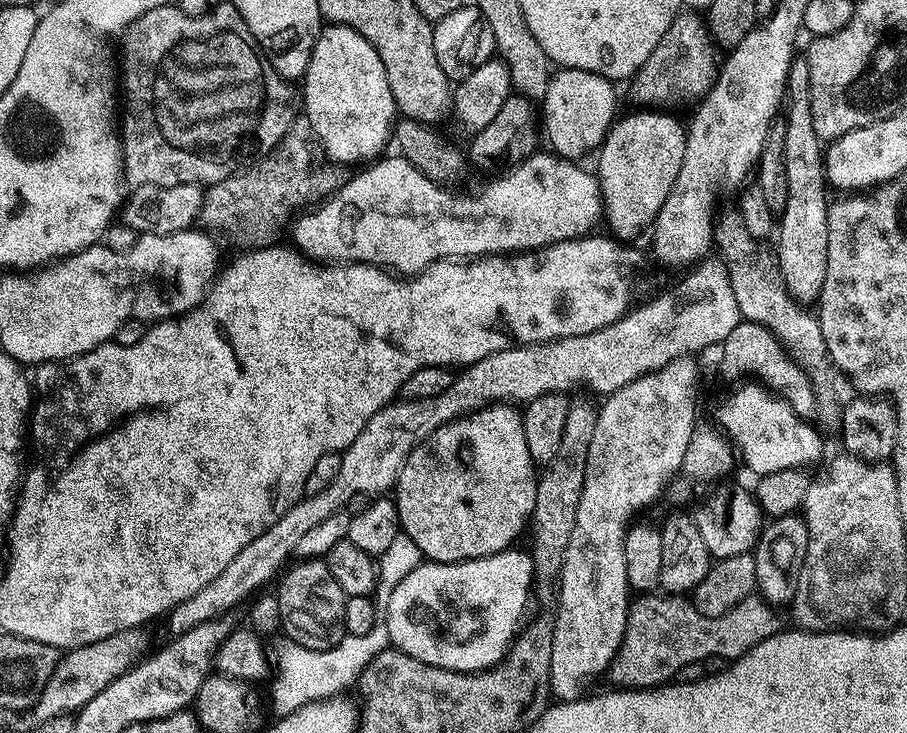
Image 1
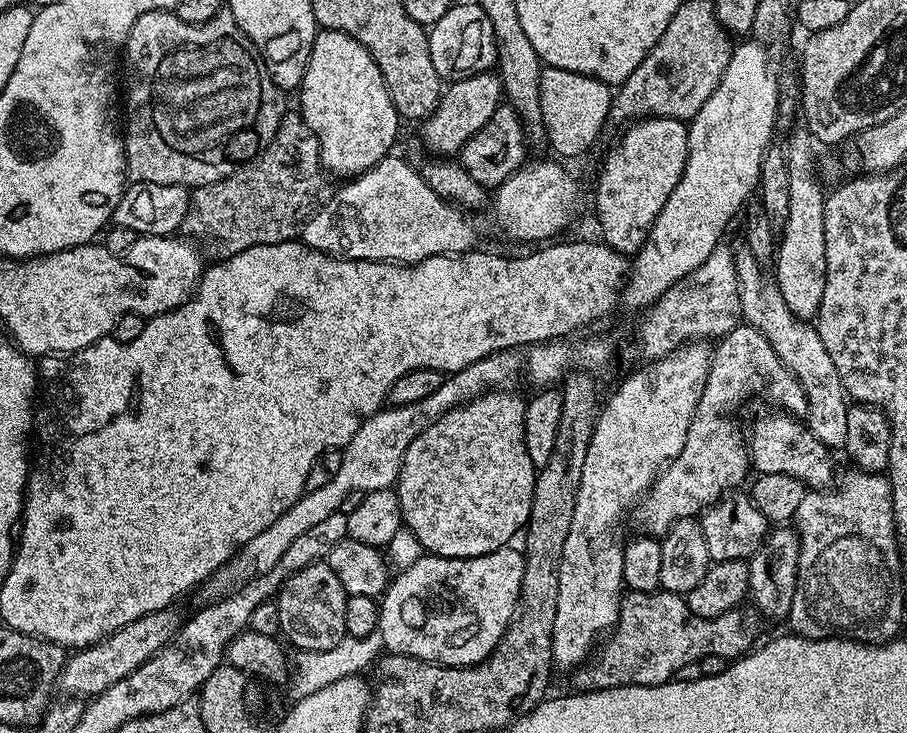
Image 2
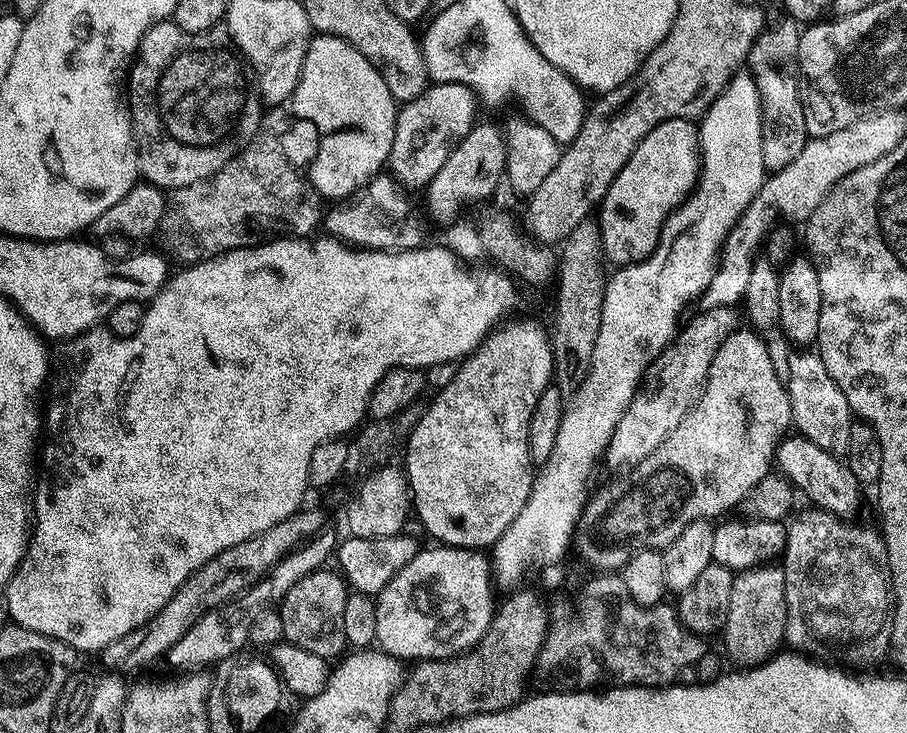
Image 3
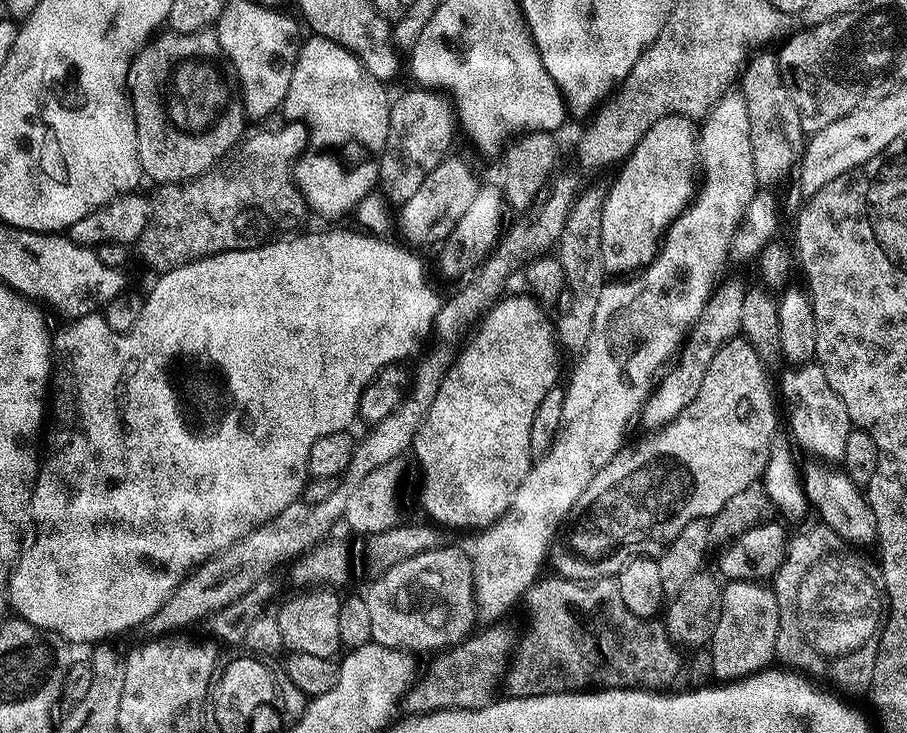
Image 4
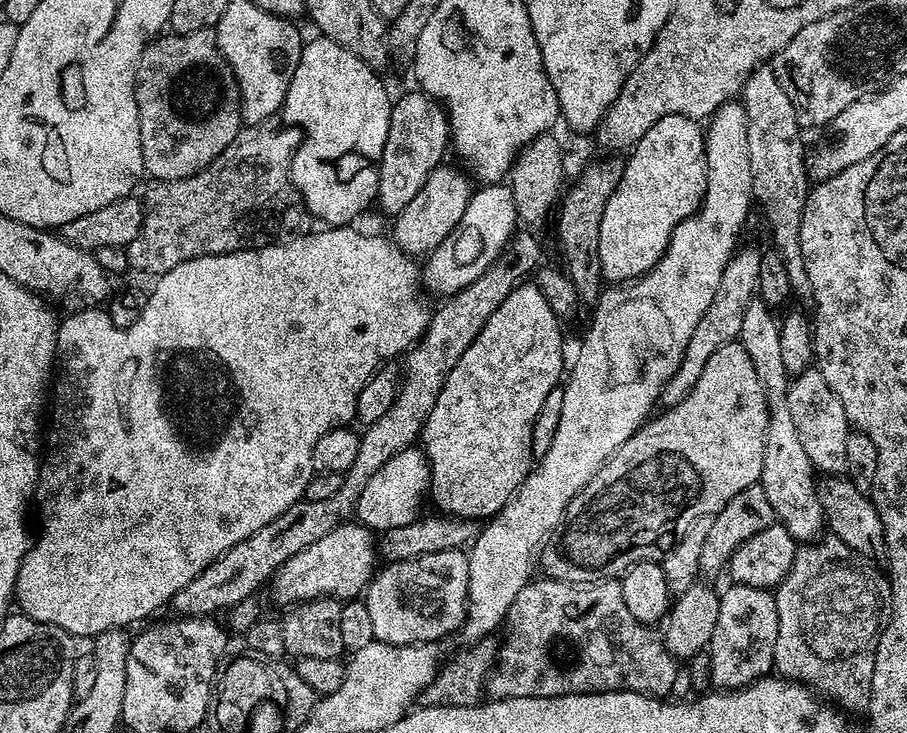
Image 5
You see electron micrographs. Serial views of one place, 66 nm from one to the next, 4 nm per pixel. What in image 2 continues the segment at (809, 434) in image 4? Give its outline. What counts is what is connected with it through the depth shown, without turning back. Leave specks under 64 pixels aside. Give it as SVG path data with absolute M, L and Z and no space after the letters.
M741 250L735 253L735 257L743 323L749 324L751 328L757 328L766 338L766 342L774 346L786 370L790 370L790 374L798 378L808 403L806 423L814 438L818 438L818 442L822 442L830 450L843 449L846 442L846 414L850 404L846 399L838 370L830 359L830 353L826 350L826 346L822 346L818 330L809 321L800 320L791 312L782 294L779 293L775 279L771 275L765 275L767 274L765 269L760 267L751 253Z

